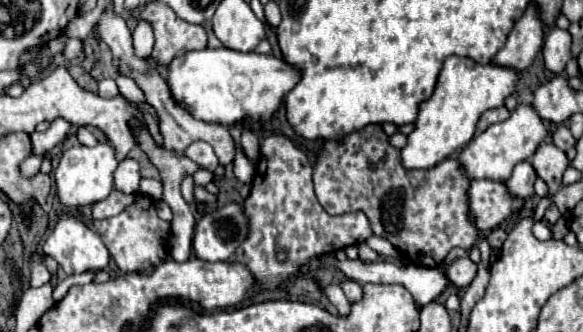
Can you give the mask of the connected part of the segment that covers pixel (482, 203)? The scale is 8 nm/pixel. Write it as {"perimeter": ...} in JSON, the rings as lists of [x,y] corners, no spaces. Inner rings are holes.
{"perimeter":[[[474,180],[470,186],[470,214],[476,218],[478,230],[498,228],[512,212],[524,208],[522,198],[510,198],[506,184],[498,180]]]}

